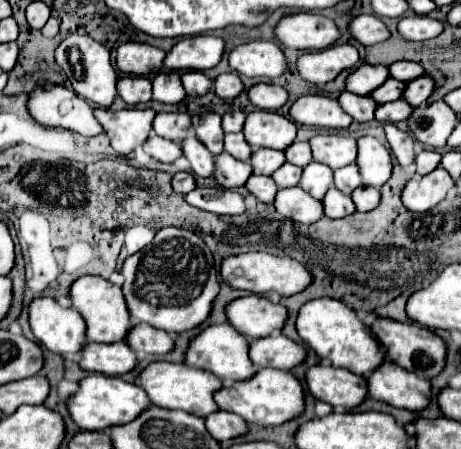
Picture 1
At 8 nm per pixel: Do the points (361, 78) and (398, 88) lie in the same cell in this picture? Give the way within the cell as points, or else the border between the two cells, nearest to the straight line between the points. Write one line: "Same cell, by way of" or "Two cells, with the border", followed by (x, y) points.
Two cells, with the border (369, 96), (369, 94), (372, 94), (372, 91), (374, 89), (379, 89), (380, 85), (384, 85), (384, 83), (388, 80), (388, 77), (390, 76)

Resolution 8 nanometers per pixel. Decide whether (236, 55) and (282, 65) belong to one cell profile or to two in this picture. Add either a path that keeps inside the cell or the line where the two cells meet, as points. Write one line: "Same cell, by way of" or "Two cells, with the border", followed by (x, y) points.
Same cell, by way of (252, 57)

